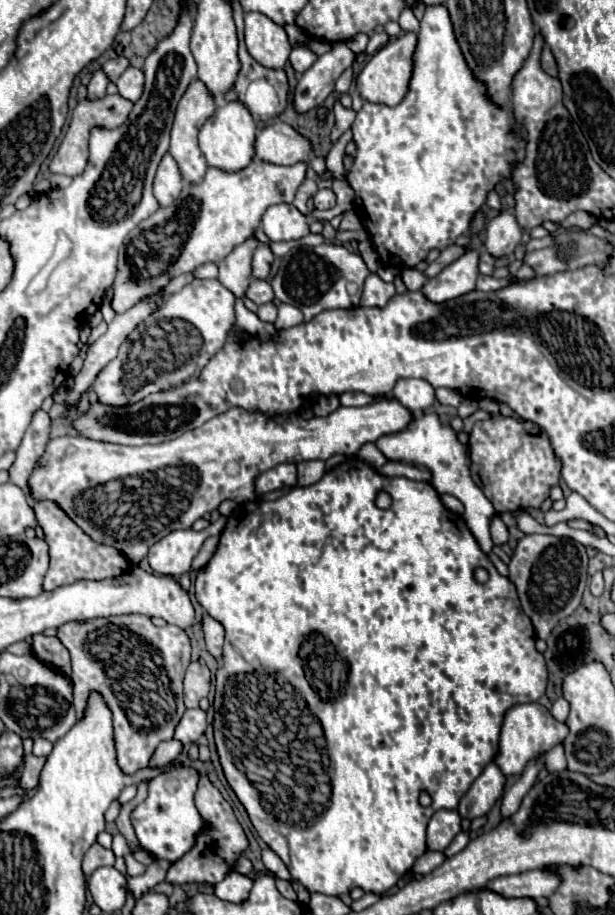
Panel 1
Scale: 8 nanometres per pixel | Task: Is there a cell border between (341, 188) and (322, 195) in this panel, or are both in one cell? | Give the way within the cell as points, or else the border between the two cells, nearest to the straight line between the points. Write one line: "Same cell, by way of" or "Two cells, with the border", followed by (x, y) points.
Two cells, with the border (312, 207), (316, 208), (316, 210), (321, 211), (326, 211), (334, 208), (337, 203), (337, 198), (336, 194), (333, 192), (331, 188)

